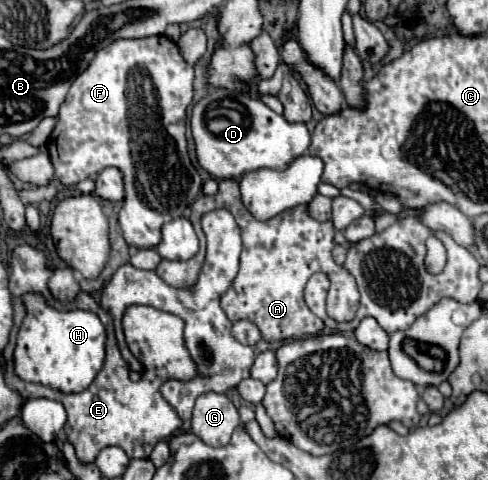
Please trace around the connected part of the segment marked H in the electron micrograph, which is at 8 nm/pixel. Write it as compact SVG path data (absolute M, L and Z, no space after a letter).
M46 301L26 303L26 317L16 343L16 375L24 381L36 381L64 393L84 391L104 365L106 331L100 319L90 311L60 313L46 305Z

